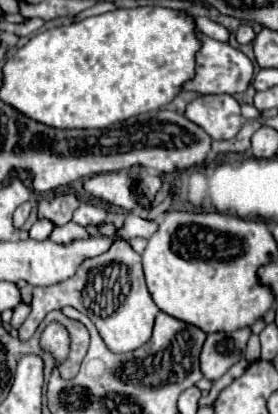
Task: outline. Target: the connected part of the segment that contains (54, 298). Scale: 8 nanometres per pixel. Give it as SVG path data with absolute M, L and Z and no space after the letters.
M99 223L97 233L101 237L111 239L109 251L105 251L93 259L85 259L85 263L81 263L81 267L77 269L77 273L61 283L55 283L51 287L33 289L31 313L29 313L27 321L19 327L21 341L27 341L33 337L39 323L43 321L43 317L49 311L61 309L65 305L71 305L77 311L81 311L83 315L87 315L95 323L101 339L113 353L133 351L149 341L153 321L155 321L155 315L159 313L159 307L153 303L153 299L147 291L143 267L141 267L141 255L135 253L129 247L129 243L117 235L117 227L113 223Z

